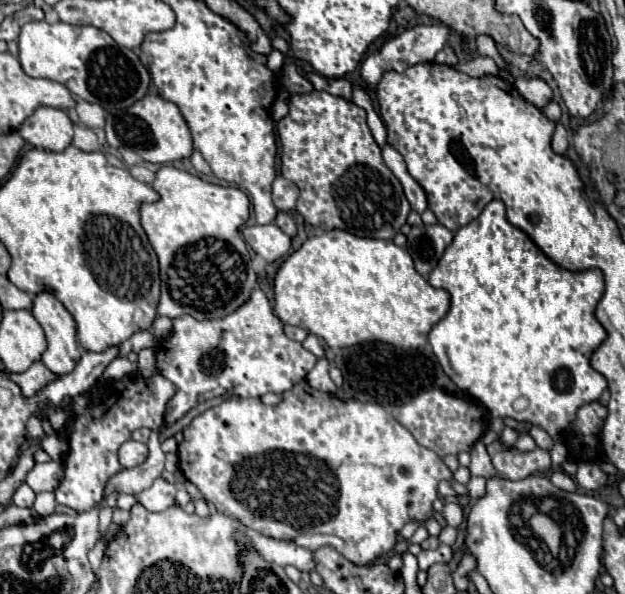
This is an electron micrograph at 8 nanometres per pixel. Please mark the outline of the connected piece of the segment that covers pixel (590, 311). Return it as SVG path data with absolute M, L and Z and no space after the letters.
M491 201L475 221L471 221L469 225L461 227L455 233L453 243L447 247L445 255L439 259L437 267L431 271L429 283L433 287L441 287L441 289L447 289L451 293L449 313L429 333L429 345L433 347L433 353L437 355L443 371L451 377L451 381L461 391L471 395L471 399L485 405L489 411L489 417L511 417L517 421L527 421L527 423L533 423L533 425L545 429L553 437L553 441L563 441L565 439L565 427L575 419L575 411L579 409L579 405L597 401L601 397L601 393L607 389L607 379L589 365L593 351L607 339L607 331L603 329L603 325L595 317L595 307L603 295L603 273L599 269L587 269L581 273L561 269L535 245L535 241L525 231L517 229L515 225L511 225L507 221L505 205L501 201Z

